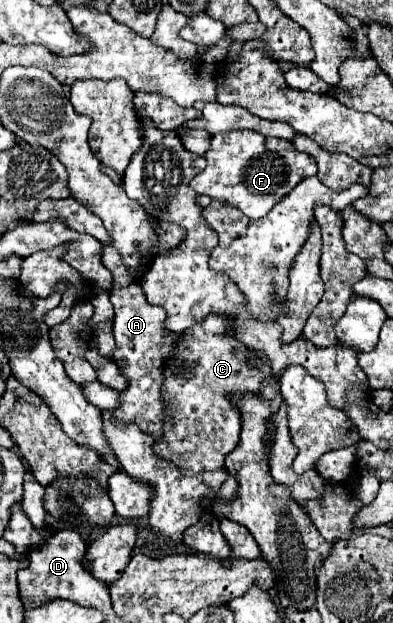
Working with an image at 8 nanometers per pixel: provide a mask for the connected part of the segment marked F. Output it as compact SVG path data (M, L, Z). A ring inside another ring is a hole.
M253 130L215 134L205 160L207 168L191 180L191 188L197 194L207 194L215 200L235 204L249 218L263 218L303 178L317 174L315 160L297 152L291 142L283 138L265 138Z

